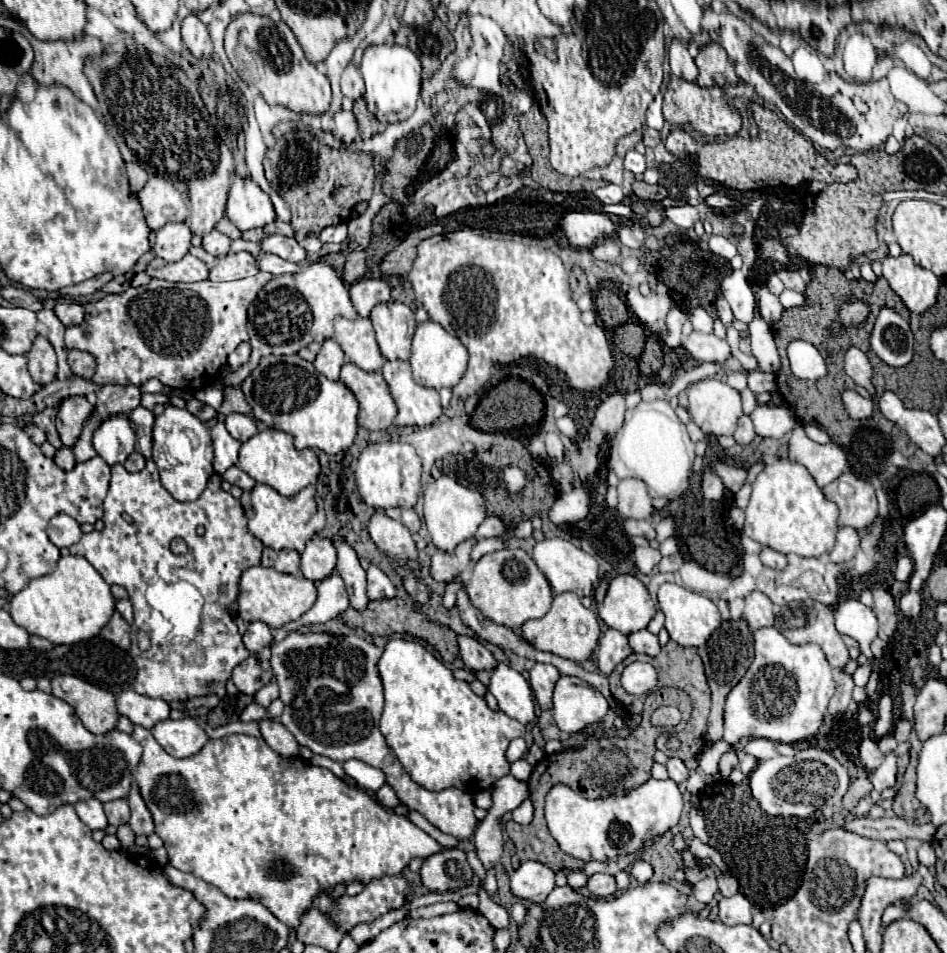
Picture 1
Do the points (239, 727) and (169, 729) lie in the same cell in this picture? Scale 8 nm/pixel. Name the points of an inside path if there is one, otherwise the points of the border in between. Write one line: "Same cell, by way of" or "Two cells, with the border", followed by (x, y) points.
Two cells, with the border (197, 716), (198, 723), (200, 724), (200, 726), (202, 726), (202, 729), (208, 734), (209, 739)

